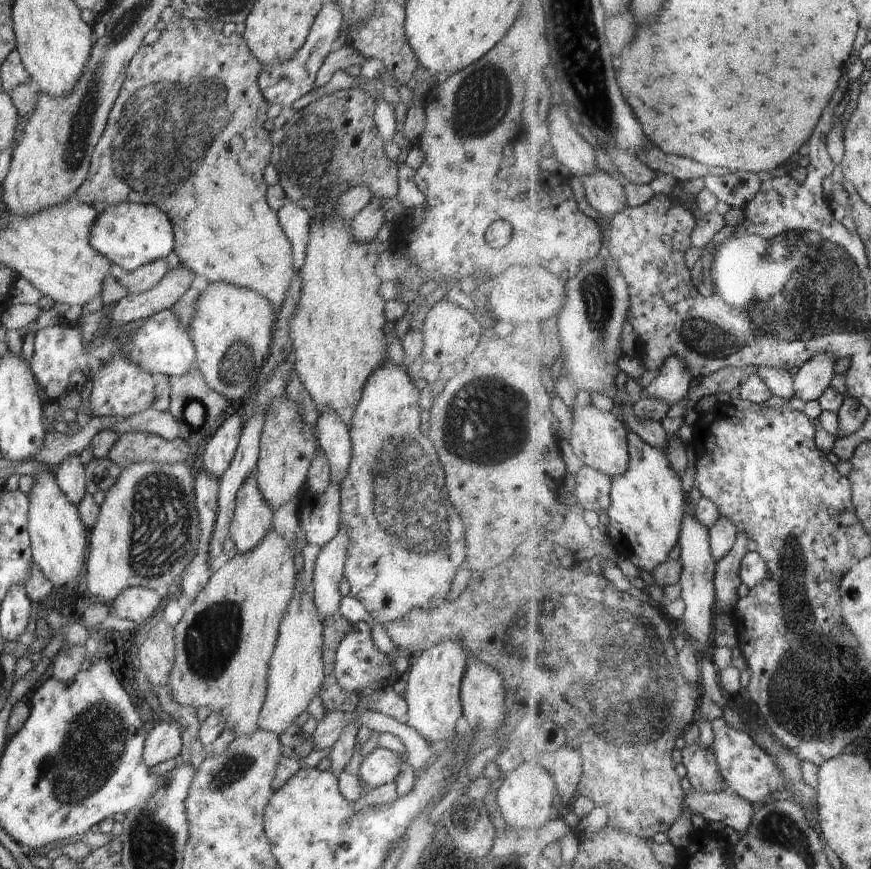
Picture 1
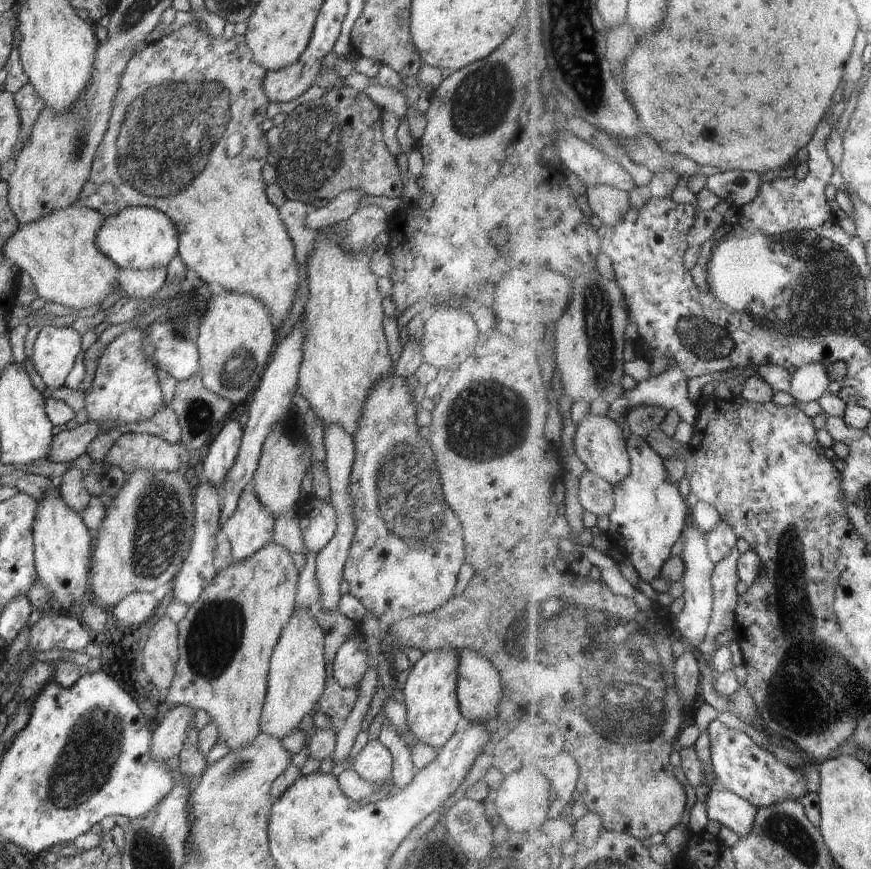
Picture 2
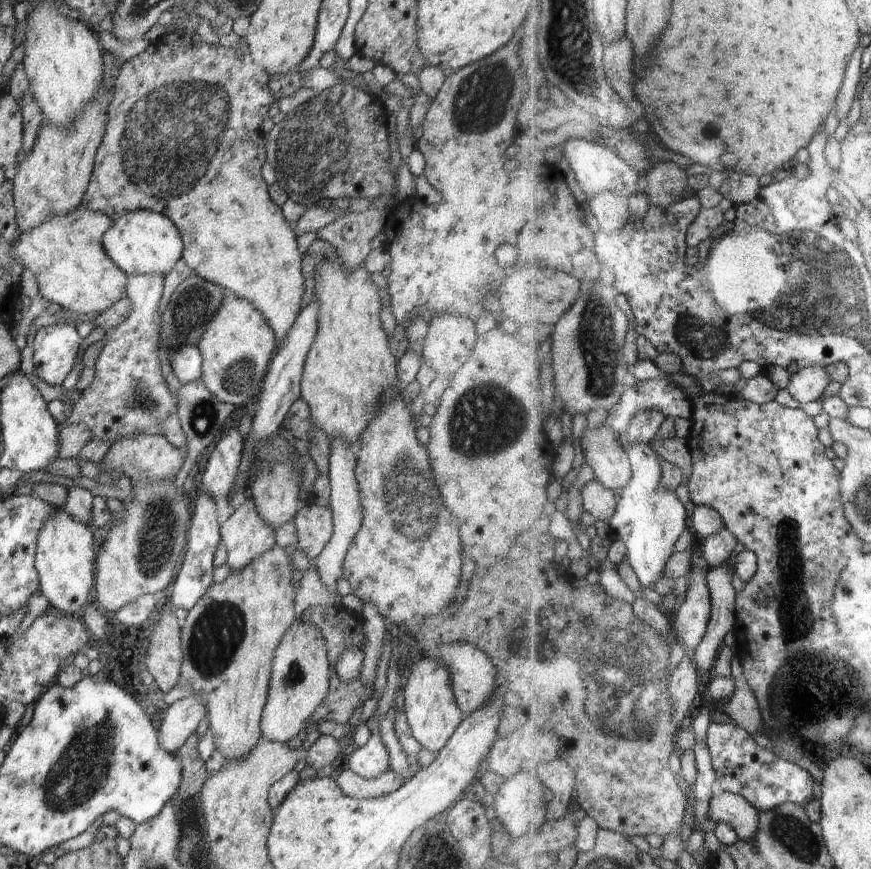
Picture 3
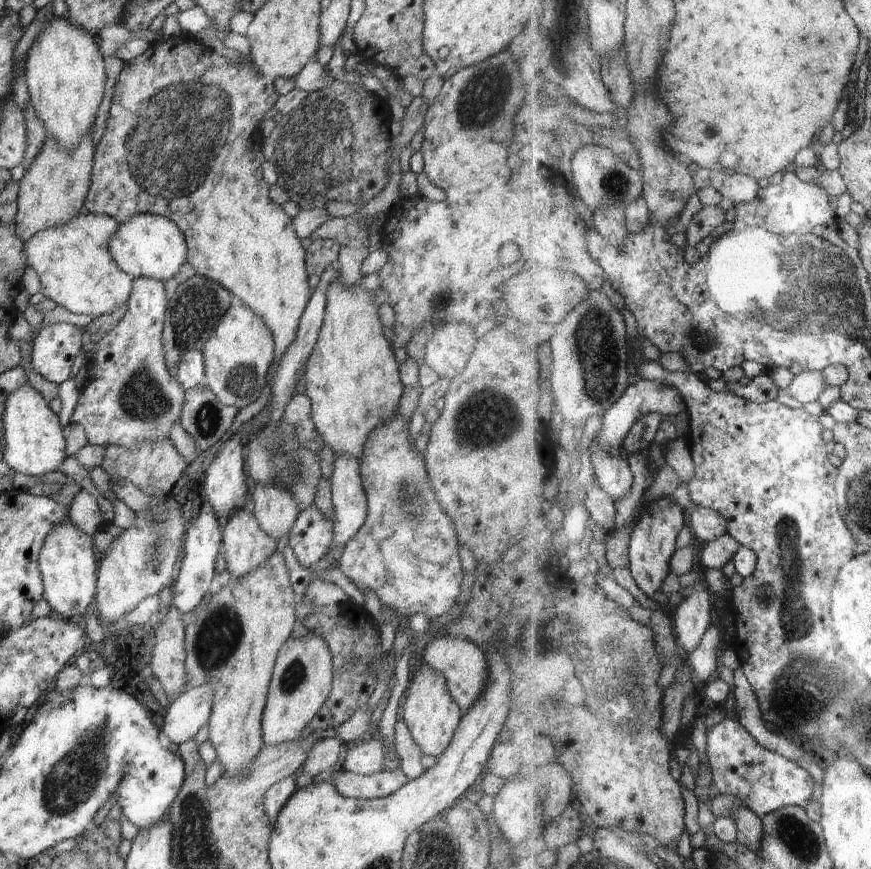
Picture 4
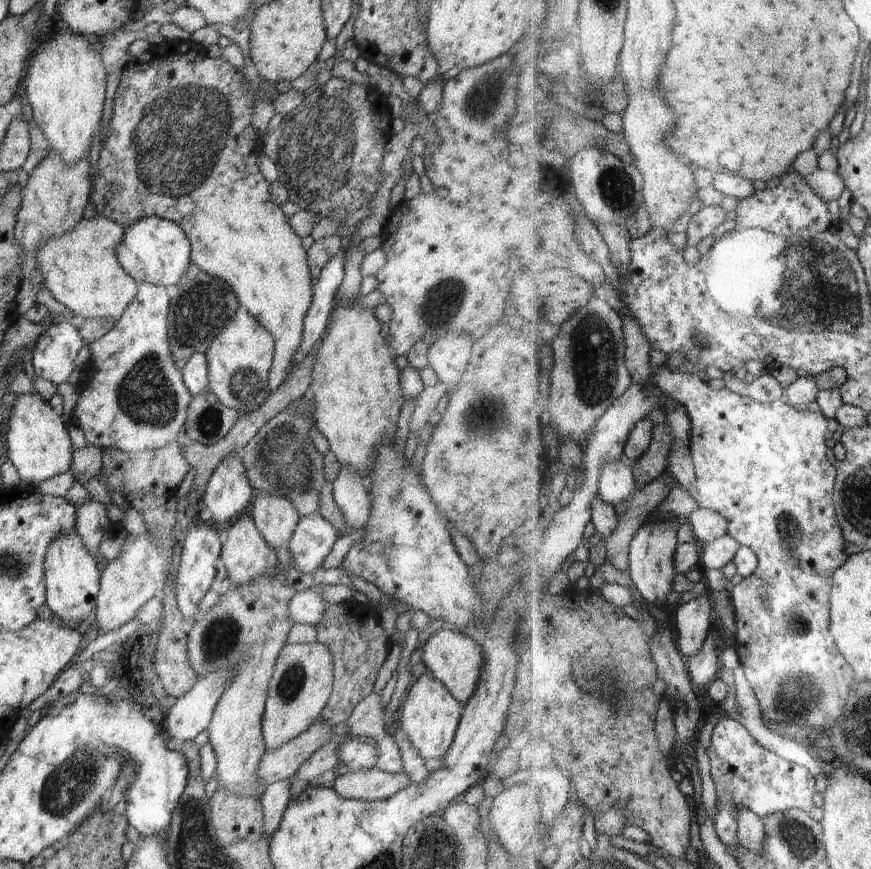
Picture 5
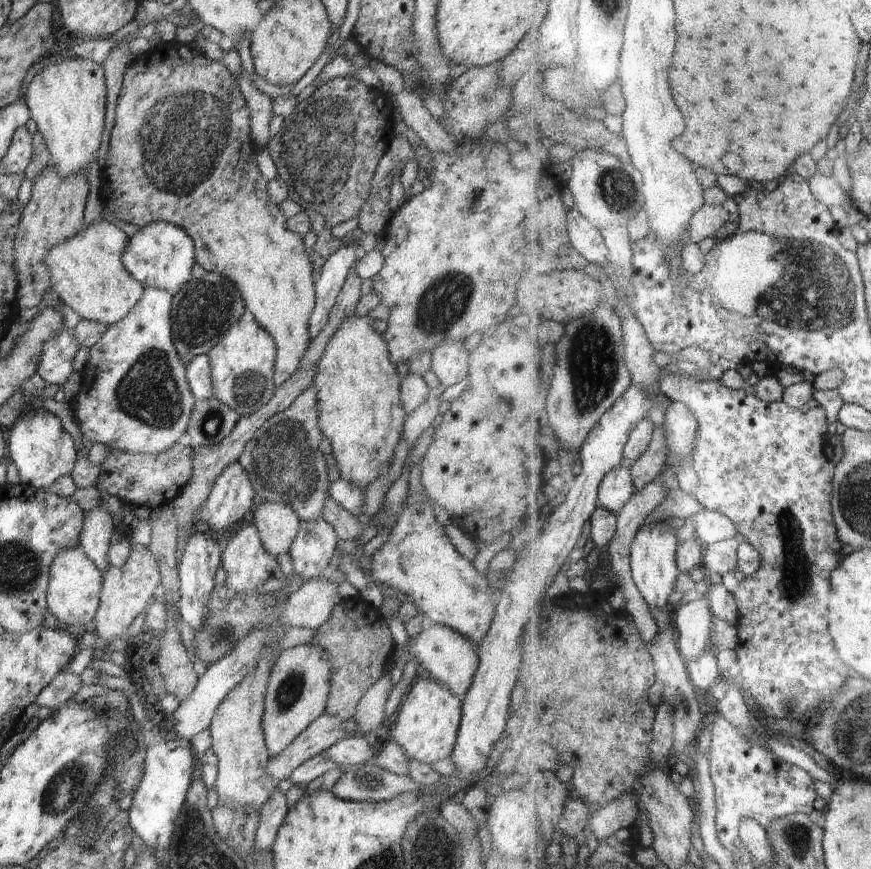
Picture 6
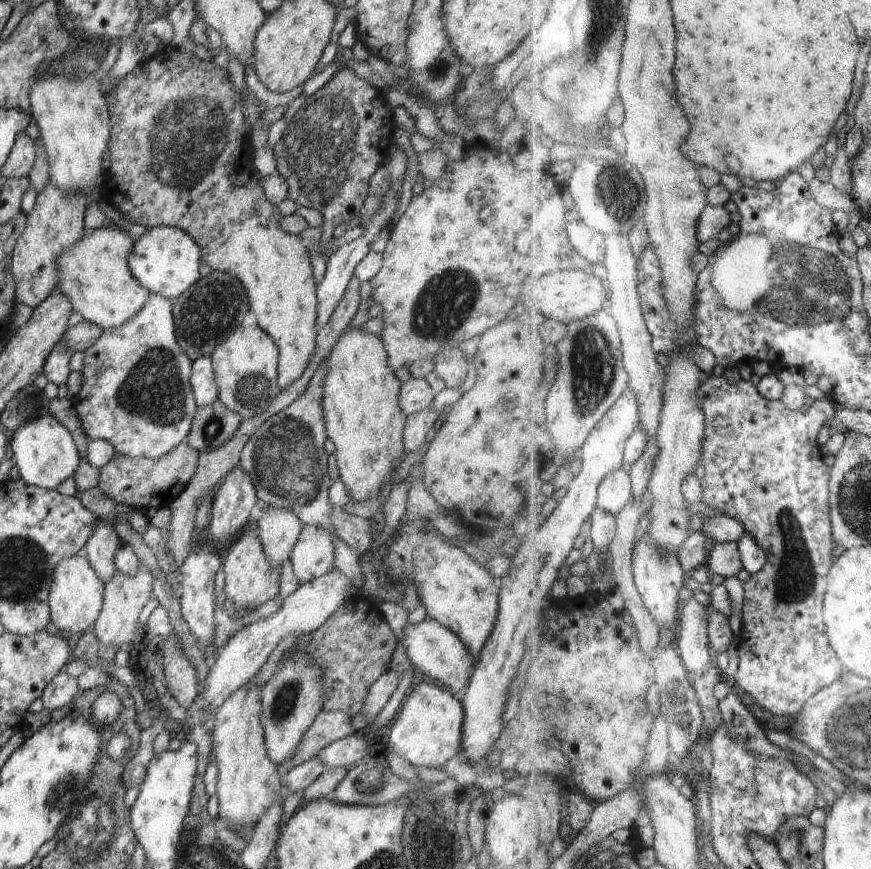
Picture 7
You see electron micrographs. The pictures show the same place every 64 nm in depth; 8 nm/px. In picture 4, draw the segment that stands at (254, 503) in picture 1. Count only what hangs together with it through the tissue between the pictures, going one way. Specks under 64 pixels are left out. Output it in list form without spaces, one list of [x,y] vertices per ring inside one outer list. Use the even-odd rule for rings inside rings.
[[[247,504],[229,517],[222,530],[226,568],[234,578],[242,578],[277,552],[277,542],[258,526]]]

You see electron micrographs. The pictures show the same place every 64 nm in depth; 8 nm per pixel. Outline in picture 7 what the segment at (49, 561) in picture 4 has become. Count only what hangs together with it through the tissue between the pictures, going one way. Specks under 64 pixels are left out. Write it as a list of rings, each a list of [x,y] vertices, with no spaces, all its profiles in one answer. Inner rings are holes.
[[[83,553],[64,558],[56,566],[54,582],[50,584],[49,618],[52,624],[67,636],[89,632],[90,626],[96,624],[102,610],[104,586],[104,581],[98,578]]]

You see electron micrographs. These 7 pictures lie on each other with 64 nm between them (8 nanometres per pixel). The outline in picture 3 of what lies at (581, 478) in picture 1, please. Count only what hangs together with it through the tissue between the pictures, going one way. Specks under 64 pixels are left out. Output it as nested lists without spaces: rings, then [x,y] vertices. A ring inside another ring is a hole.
[[[597,478],[588,481],[583,488],[585,511],[597,520],[610,522],[617,512],[616,496],[615,492],[604,487]]]

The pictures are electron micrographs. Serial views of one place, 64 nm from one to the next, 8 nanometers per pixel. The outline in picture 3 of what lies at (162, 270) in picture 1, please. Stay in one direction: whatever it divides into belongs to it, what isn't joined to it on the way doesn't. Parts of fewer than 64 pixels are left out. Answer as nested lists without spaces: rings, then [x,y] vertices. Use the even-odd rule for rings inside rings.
[[[138,274],[128,276],[126,296],[132,304],[130,316],[116,326],[104,342],[96,359],[96,374],[92,384],[80,393],[80,400],[72,408],[67,424],[84,424],[90,430],[91,440],[118,442],[122,438],[159,435],[158,426],[170,416],[177,414],[178,390],[168,390],[162,374],[159,348],[161,315],[159,303],[163,294],[162,274]]]

